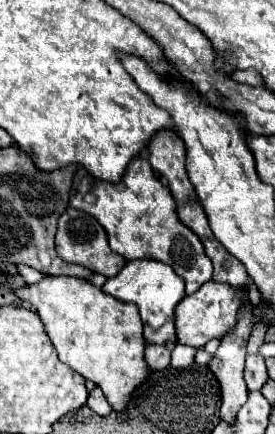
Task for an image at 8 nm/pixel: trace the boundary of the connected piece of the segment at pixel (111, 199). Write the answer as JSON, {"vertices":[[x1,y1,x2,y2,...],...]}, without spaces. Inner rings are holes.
{"vertices":[[139,154,133,158,119,182,97,180,85,168,79,168,73,176,69,206,91,214,105,228,111,248,125,260,153,258,169,264,185,280,187,294,193,294,201,288,201,284,211,280,213,266,201,240,179,222,169,188,163,188,163,184,155,178,145,156]]}

